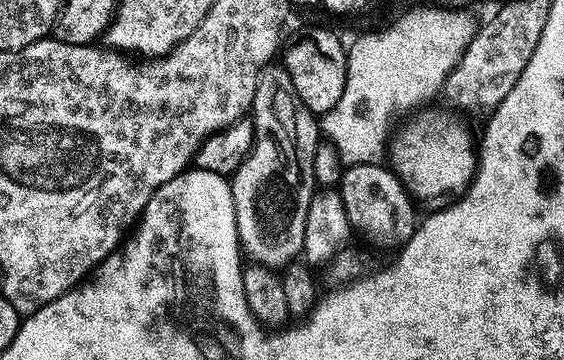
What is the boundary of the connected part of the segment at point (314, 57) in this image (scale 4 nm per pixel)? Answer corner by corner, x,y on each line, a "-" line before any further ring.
316,26
313,30
304,30
292,43
285,45
282,50
282,65
294,80
294,88
306,104
311,114
323,116
336,108
339,98
346,88
348,51
345,43
340,43
336,34

